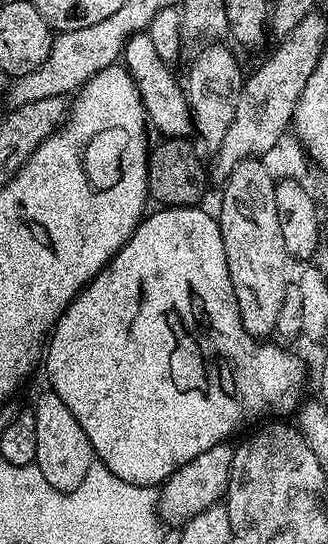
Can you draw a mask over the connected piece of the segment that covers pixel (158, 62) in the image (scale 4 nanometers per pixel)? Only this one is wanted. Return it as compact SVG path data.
M136 33L131 37L124 46L124 52L122 54L122 61L125 69L132 78L135 79L136 89L139 91L140 96L143 99L143 105L145 114L149 119L149 122L154 123L155 127L162 133L161 136L165 138L170 137L182 137L189 138L194 131L194 123L191 116L191 104L188 102L187 92L183 89L183 86L168 73L167 62L161 59L158 55L158 51L154 48L154 43L151 42L148 33Z

